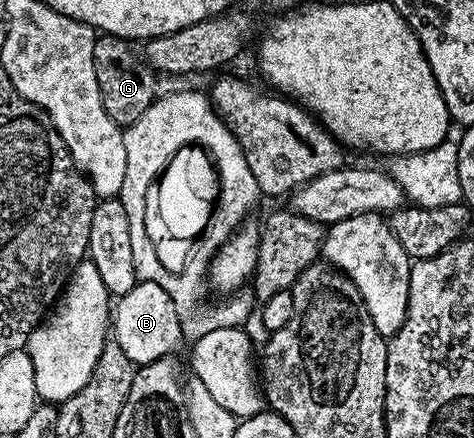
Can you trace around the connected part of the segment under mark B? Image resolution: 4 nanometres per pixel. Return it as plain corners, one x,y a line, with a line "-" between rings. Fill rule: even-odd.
141,280
127,295
115,302
114,331
118,333
116,340
123,347
124,354
137,367
169,356
173,352
171,349
182,338
180,316
172,302
172,293
159,281

